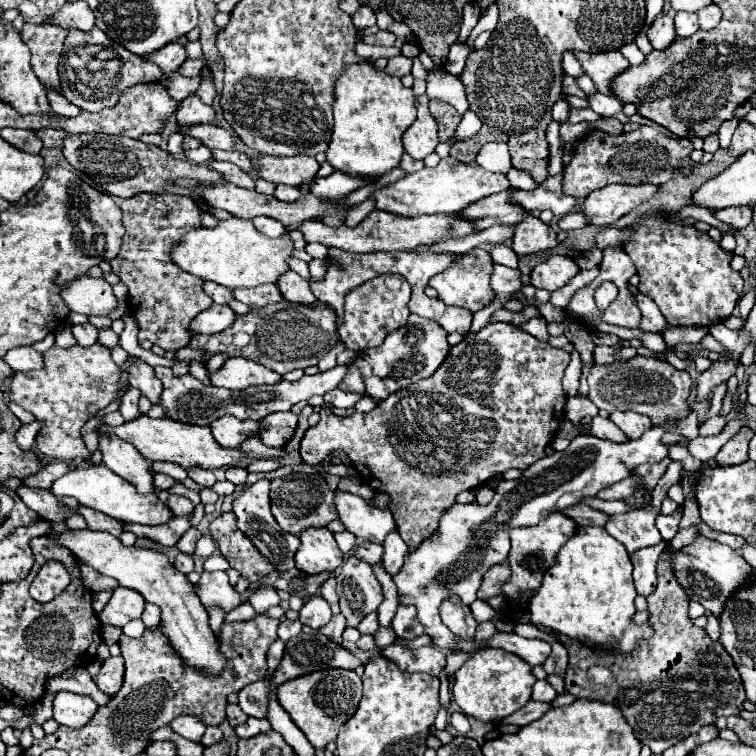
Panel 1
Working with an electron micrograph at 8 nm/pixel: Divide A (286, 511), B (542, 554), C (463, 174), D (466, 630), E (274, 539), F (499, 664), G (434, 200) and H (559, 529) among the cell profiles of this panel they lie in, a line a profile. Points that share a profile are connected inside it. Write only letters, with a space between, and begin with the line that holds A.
A
B H
C G
D
E
F

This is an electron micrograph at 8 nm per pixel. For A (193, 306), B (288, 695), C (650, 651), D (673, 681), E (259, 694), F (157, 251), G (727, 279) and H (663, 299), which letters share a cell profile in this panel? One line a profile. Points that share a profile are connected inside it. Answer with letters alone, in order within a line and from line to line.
A F
B
C D
E
G H

